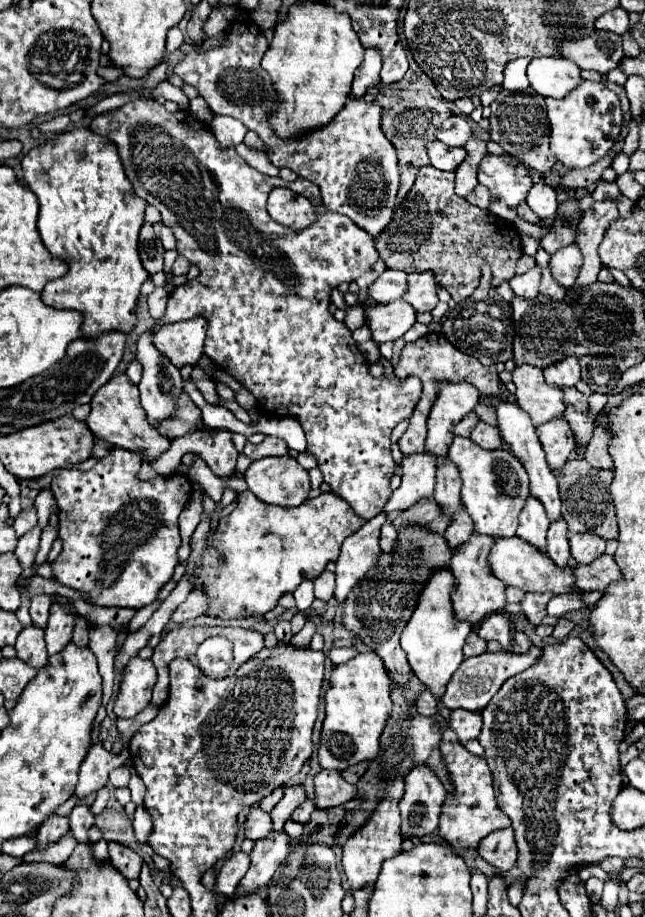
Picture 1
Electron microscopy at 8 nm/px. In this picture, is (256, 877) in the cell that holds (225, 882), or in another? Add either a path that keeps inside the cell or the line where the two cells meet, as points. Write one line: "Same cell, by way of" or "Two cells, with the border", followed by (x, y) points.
Two cells, with the border (235, 896), (236, 889), (238, 888), (240, 881), (244, 878), (244, 875), (248, 873), (248, 869), (250, 868), (251, 859), (249, 854)

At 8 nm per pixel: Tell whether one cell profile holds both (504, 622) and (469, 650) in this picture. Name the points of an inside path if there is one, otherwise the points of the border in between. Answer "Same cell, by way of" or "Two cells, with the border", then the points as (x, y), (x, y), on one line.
Two cells, with the border (474, 629), (476, 630), (476, 633), (478, 633), (478, 635), (481, 637), (481, 640), (487, 642)

